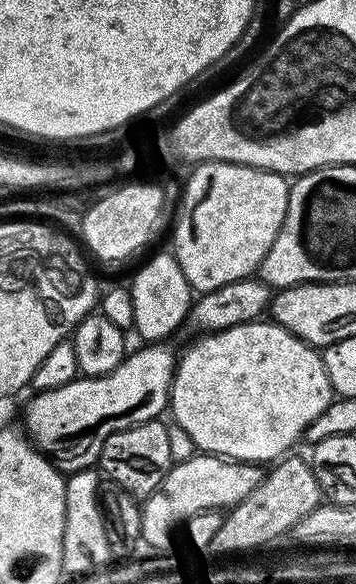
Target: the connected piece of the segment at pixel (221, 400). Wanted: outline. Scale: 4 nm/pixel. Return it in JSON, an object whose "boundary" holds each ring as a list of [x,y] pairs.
{"boundary":[[[260,320],[246,322],[240,326],[234,326],[228,330],[217,330],[204,333],[187,351],[178,355],[175,363],[175,377],[171,379],[171,396],[169,399],[169,414],[172,414],[174,425],[180,426],[189,434],[193,444],[204,454],[217,454],[220,458],[230,458],[237,462],[249,462],[252,464],[274,463],[282,459],[288,453],[287,450],[298,438],[302,439],[307,433],[309,424],[325,412],[325,408],[333,401],[331,381],[323,367],[320,351],[316,347],[308,346],[306,342],[291,334],[283,326],[279,326],[274,320]]]}

